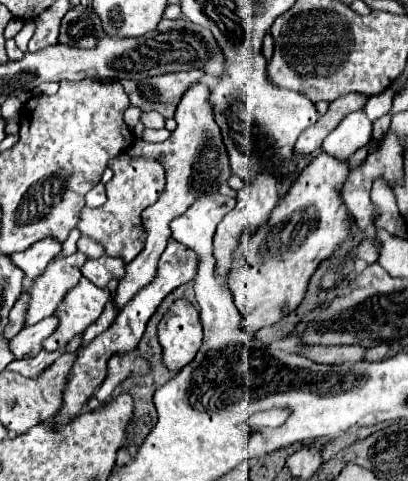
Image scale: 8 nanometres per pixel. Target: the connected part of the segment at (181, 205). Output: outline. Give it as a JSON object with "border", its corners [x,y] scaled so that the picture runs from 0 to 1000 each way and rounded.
{"border":[[[502,175],[468,179],[453,191],[453,204],[444,204],[434,233],[429,233],[429,254],[434,266],[419,274],[419,283],[400,299],[365,299],[350,291],[336,291],[311,316],[316,320],[355,320],[380,328],[385,337],[400,341],[404,349],[404,391],[390,407],[390,416],[350,437],[350,470],[355,470],[355,511],[341,524],[341,532],[311,549],[311,570],[297,578],[287,615],[282,615],[282,636],[297,644],[336,603],[360,595],[375,582],[375,570],[385,561],[385,545],[395,532],[395,520],[404,520],[409,499],[419,495],[414,466],[429,449],[444,449],[478,416],[483,407],[502,403],[527,403],[547,378],[566,366],[561,353],[561,328],[551,299],[542,291],[537,262],[522,249],[517,220],[507,216],[512,183]]]}

